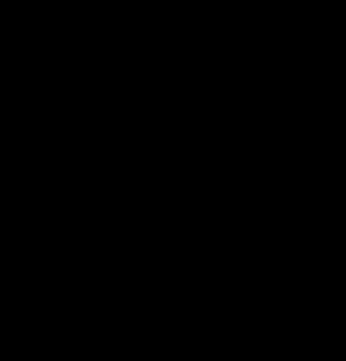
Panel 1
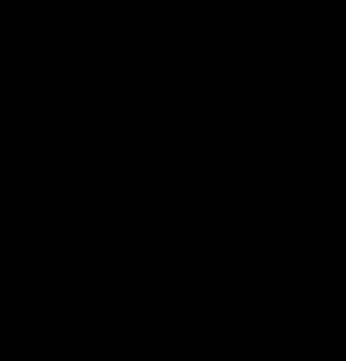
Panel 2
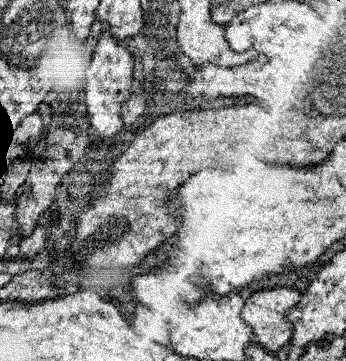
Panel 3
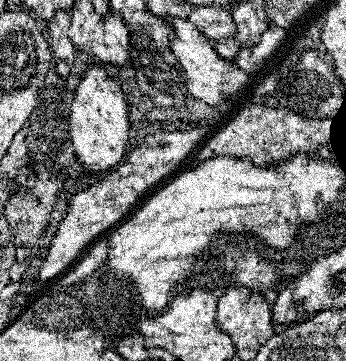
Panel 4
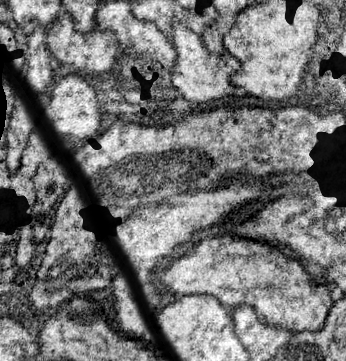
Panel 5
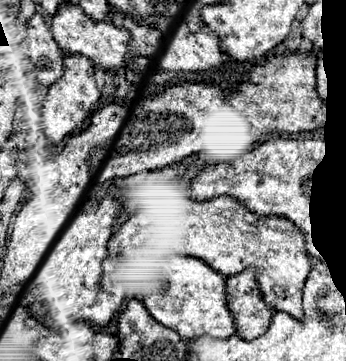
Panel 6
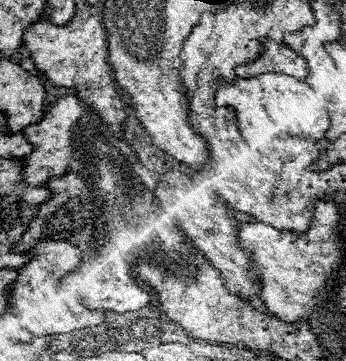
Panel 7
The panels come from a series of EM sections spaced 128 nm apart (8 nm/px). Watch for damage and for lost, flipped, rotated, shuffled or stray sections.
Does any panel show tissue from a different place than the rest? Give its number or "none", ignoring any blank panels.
none

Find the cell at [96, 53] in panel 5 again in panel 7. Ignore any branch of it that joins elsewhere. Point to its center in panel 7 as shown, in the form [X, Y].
[37, 290]

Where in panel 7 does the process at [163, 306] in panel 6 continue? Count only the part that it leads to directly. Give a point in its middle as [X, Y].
[272, 111]

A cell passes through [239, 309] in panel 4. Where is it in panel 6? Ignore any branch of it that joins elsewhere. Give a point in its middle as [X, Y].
[252, 315]

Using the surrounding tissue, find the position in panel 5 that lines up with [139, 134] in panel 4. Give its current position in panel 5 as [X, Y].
[109, 120]

